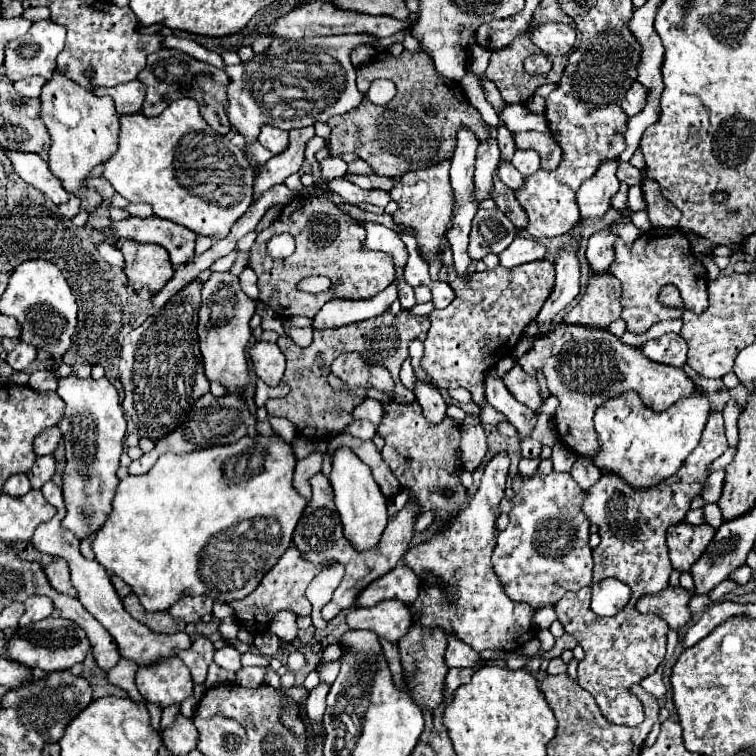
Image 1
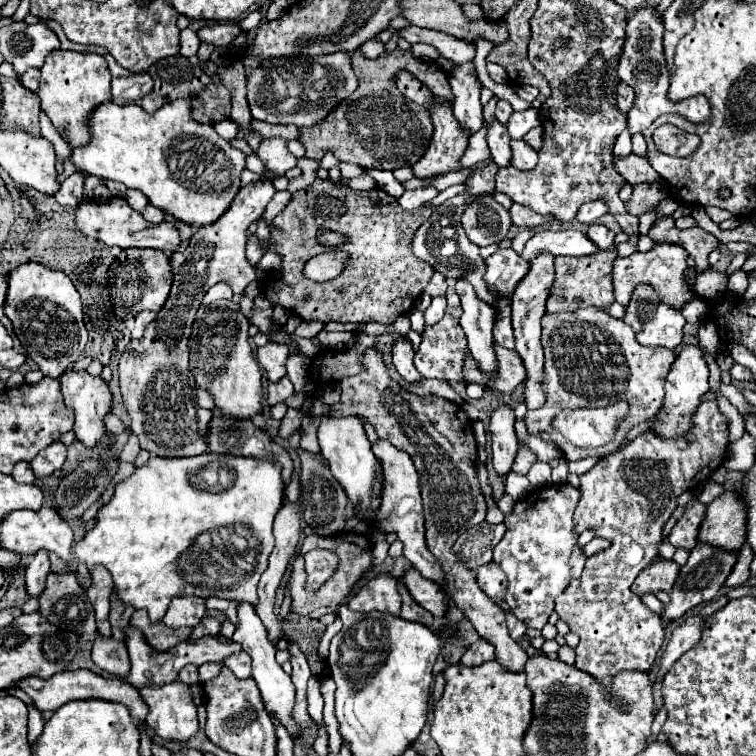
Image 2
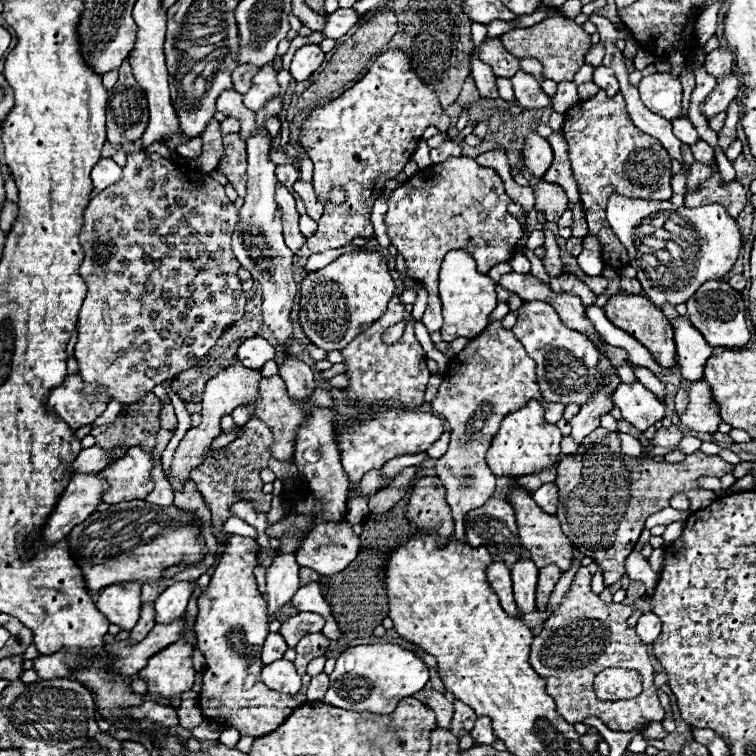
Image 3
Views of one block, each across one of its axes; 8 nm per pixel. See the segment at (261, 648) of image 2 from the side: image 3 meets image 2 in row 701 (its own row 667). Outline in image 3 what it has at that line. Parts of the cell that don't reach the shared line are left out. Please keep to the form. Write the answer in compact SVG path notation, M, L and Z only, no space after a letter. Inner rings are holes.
M284 658L262 668L262 682L280 694L296 694L300 690L300 676L294 664Z

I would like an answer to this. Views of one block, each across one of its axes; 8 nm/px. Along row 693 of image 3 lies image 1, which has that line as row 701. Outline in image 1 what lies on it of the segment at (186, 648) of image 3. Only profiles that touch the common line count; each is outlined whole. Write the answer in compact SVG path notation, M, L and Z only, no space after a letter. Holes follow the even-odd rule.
M170 658L162 666L140 666L136 686L146 702L158 704L162 710L172 704L182 704L192 696L192 676L180 658Z

